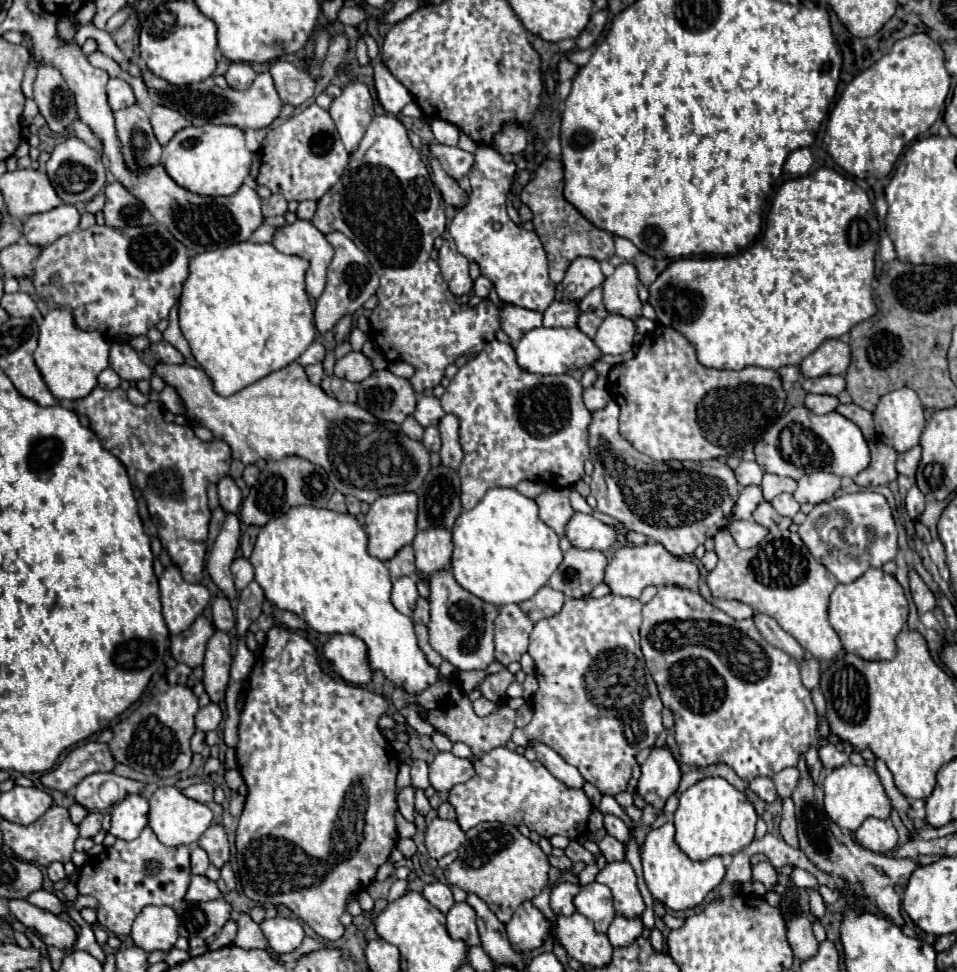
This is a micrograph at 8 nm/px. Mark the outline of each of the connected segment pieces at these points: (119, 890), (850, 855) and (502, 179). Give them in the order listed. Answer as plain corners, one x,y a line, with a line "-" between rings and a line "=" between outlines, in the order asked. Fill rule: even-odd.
144,827
140,837
134,841
122,841
116,839
116,843
108,849
104,849
100,855
90,855
86,863
80,869
78,875
78,893
80,895
92,895
98,899
98,923
106,927
108,933
114,933
116,937
128,937
132,931
132,923
146,905
174,905
184,899
190,883
190,847
180,845
180,847
166,847
162,845
154,831
150,827
=
810,771
802,773
796,791
792,793
792,801
796,805
800,849
806,853
806,857
824,873
834,873
850,885
860,883
866,895
876,901
880,911
892,917
892,921
898,927
904,927
904,919
900,915
900,899
908,885
910,873
918,867
918,863
912,859
894,859
882,853
866,851
864,847
856,845
856,841
850,835
844,835
842,829
828,819
822,803
822,789
818,789
818,785
812,781
=
480,145
476,151
476,167
468,175
472,193
468,205
462,207
450,223
450,235
458,251
480,265
480,273
488,277
502,301
544,311
554,301
554,283
548,277
548,259
544,245
534,231
524,231
506,213
506,197
516,175
516,165
506,163
500,153

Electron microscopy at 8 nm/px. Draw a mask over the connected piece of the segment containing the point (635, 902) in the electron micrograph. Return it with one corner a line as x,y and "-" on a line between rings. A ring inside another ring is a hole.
628,861
606,863
606,867
600,869
596,881
610,887
614,897
614,909
618,915
624,915
624,917
642,915
644,901
638,893
636,875

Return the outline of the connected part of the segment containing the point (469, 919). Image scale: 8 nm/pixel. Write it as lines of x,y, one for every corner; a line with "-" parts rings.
456,903
448,911
446,919
448,919
446,929
448,929
448,935
452,935
452,939
460,939
468,947
480,945
480,935
478,935
478,929
476,929
476,913
472,911
470,905

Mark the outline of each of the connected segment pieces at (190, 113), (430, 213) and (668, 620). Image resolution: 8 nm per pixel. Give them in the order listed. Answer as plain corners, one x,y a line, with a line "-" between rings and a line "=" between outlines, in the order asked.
140,67
140,77
148,89
148,97
152,103
170,107
178,113
182,113
192,125
204,125
204,123
224,123
224,125
236,125
240,129
262,129
268,127
280,113
280,107
284,105
274,89
270,73
260,73
250,89
236,91
236,89
222,89
212,83
194,83
194,85
172,85
166,79
156,77
148,67
=
376,115
372,119
358,149
350,155
344,175
318,201
312,223
324,235
328,235
328,231
340,231
348,235
356,243
356,247
360,247
364,255
368,255
368,261
380,275
380,287
376,291
378,305
370,315
374,341
388,361
406,361
416,369
410,383
416,389
418,397
424,389
440,385
444,371
450,363
456,363
458,357
472,357
480,353
484,345
494,339
494,333
500,327
496,305
490,299
482,299
478,307
456,305
448,283
442,279
438,263
430,257
434,249
434,239
440,237
446,229
442,197
438,189
434,189
434,183
430,181
430,173
420,159
420,153
412,147
406,129
396,115
=
660,587
656,597
644,605
642,609
642,627
640,627
640,637
642,637
642,653
646,659
646,667
652,673
660,697
664,701
666,707
672,709
674,713
674,725
676,725
676,741
678,741
678,749
682,755
682,761
692,765
692,767
708,767
714,763
724,763
728,767
732,767
740,779
750,781
758,775
766,775
772,777
774,773
786,769
786,767
798,767
798,759
800,753
804,753
808,749
808,745
816,743
816,729
818,729
818,721
816,721
816,709
810,697
810,689
804,687
804,683
800,681
800,671
798,671
798,663
796,659
792,659
790,655
784,655
784,651
780,651
778,647
772,647
756,629
752,619
744,619
744,621
736,621
730,615
726,615
724,611
716,609
714,605
710,605
700,593
682,589
682,587

